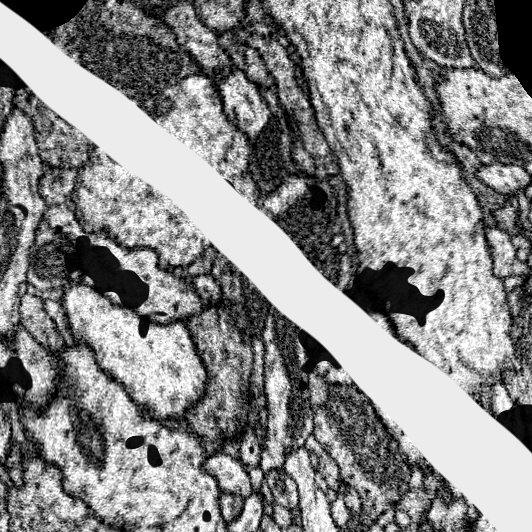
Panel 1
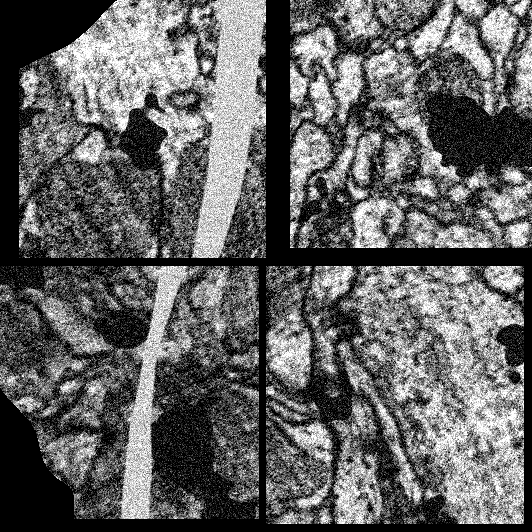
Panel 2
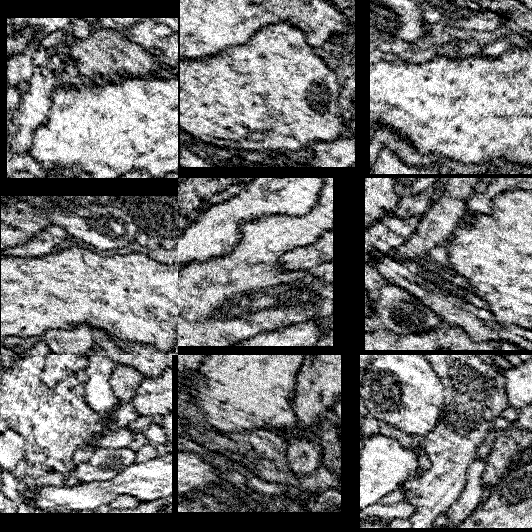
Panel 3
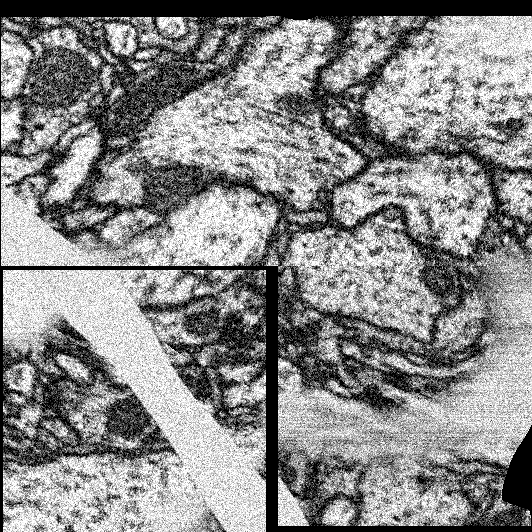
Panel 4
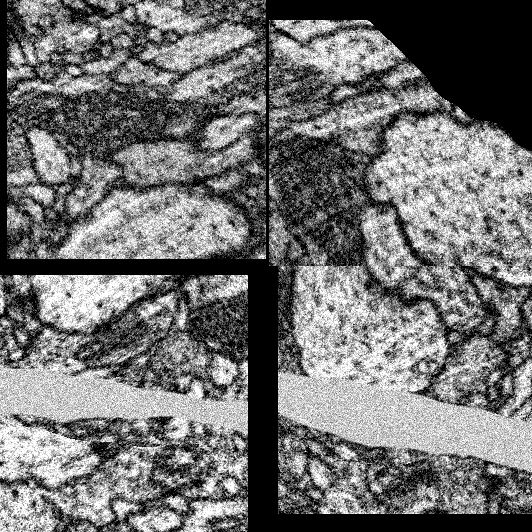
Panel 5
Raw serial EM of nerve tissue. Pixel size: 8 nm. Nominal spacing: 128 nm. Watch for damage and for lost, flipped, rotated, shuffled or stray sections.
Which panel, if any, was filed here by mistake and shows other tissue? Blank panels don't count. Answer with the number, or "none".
2

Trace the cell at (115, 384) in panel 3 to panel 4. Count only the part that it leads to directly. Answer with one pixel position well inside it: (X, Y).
(92, 216)

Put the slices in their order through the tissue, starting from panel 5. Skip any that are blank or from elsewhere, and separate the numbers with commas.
5, 4, 3, 1

